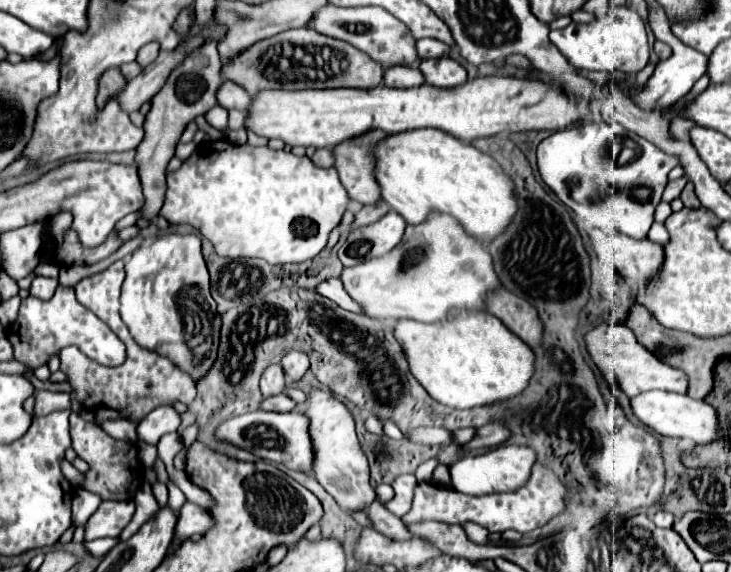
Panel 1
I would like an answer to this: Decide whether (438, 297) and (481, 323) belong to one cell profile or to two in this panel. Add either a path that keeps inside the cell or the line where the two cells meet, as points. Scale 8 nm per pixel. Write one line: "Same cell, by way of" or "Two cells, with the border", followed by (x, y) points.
Two cells, with the border (459, 311), (465, 311), (466, 309), (469, 309), (474, 310), (476, 312), (485, 312)

